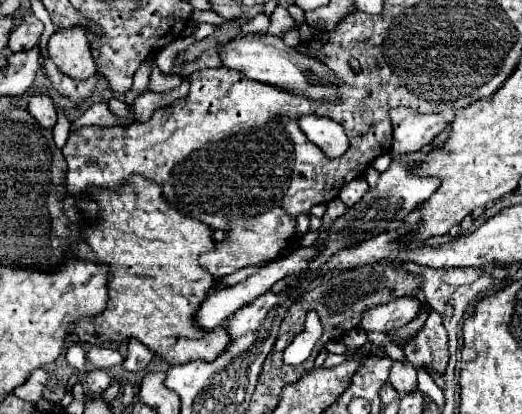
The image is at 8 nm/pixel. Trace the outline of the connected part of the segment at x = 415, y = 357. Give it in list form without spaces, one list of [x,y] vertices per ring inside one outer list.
[[[433,310],[429,314],[417,338],[403,352],[415,369],[432,369],[443,374],[449,362],[449,344],[447,330],[443,326],[443,318],[439,312]]]

